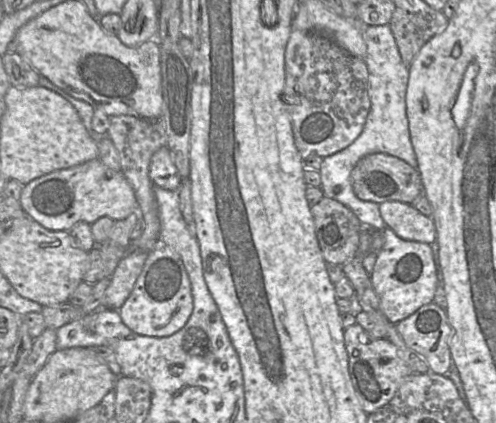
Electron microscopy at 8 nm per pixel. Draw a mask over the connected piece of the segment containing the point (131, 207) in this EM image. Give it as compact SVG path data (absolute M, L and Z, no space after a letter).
M100 159L91 160L72 168L56 170L32 180L24 185L20 204L29 216L52 231L69 231L79 221L92 224L101 217L109 217L114 221L122 220L137 212L139 208L135 192L123 173L110 169Z

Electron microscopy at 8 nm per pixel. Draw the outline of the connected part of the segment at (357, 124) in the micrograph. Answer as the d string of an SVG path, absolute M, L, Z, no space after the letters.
M295 27L285 50L283 94L302 158L313 154L326 158L347 148L362 133L371 107L364 60L348 54L331 39Z

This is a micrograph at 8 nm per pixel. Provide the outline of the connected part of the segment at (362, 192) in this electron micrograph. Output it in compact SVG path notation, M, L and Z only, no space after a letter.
M374 153L362 158L352 170L351 184L354 194L360 200L378 205L389 201L411 204L423 194L419 171L395 156L382 153Z

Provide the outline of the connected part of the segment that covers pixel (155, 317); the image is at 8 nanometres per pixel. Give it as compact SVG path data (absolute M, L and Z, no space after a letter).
M158 245L149 252L131 294L118 310L123 323L139 335L168 337L187 323L192 311L191 284L181 257L169 246Z

